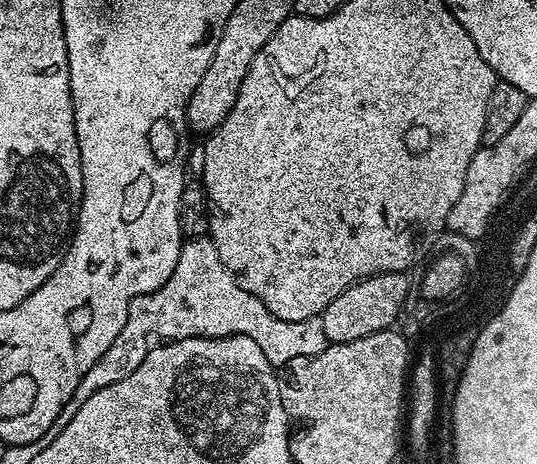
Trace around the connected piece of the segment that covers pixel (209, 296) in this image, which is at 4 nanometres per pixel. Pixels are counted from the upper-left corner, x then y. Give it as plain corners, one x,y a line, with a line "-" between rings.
210,236
196,237
184,244
177,267
173,267
173,275
169,275
161,288
129,303
129,315
125,319
125,327
121,327
121,335
113,339
113,347
109,347
109,351
105,351
105,355
89,367
85,379
77,383
77,391
73,391
65,407
61,407
61,415
57,415
53,427
49,427
47,437
61,435
69,419
77,415
81,403
85,403
89,395
97,395
101,387
109,387
109,383
117,383
125,379
125,375
133,375
154,346
186,337
248,337
259,344
261,351
265,351
265,359
276,367
288,365
298,357
317,355
329,344
322,316
300,321
277,319
277,315
268,311
261,299
251,297
249,291
235,282
221,263

